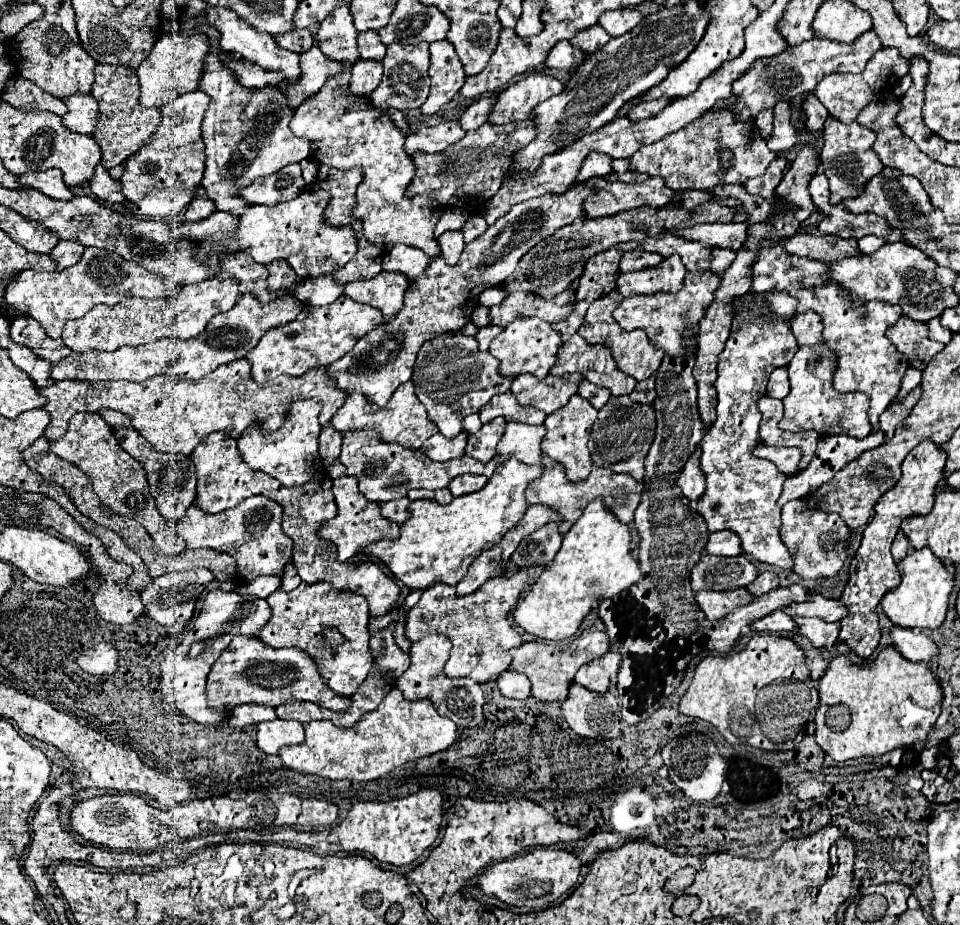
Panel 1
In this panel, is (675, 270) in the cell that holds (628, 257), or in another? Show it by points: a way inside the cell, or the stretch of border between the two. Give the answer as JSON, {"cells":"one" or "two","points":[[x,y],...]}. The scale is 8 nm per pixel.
{"cells":"two","points":[[620,272],[625,273],[632,271],[642,271],[643,268],[658,267],[658,265],[662,263],[663,258]]}

